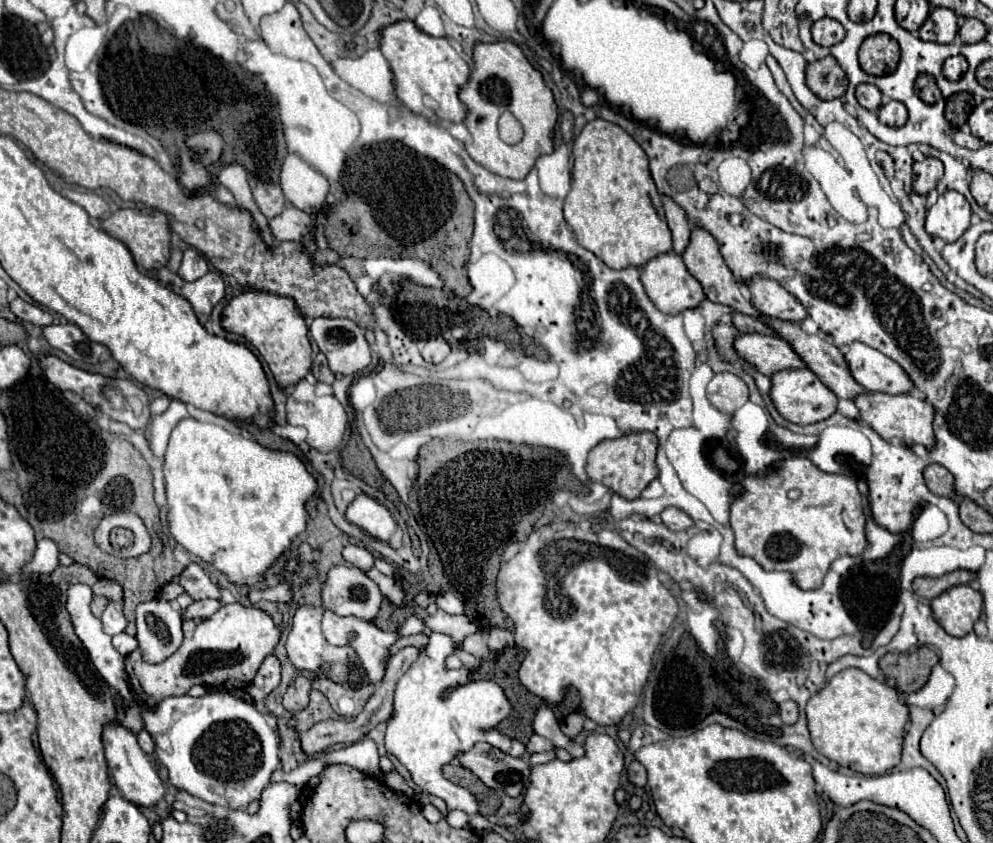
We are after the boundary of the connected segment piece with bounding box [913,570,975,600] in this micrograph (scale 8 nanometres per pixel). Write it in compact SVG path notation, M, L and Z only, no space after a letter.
M955 570L939 578L917 578L913 580L913 592L925 600L933 600L941 592L959 586L959 584L969 584L975 580L975 574L969 570Z

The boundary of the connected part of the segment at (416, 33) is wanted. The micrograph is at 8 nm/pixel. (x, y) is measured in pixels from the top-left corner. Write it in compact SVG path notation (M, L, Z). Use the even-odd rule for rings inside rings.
M401 20L393 28L385 28L381 38L381 52L389 60L395 76L397 98L415 114L429 118L429 122L439 124L441 120L463 122L467 116L467 106L459 100L459 90L469 82L469 64L465 58L449 44L447 38L433 38L423 34L413 22Z

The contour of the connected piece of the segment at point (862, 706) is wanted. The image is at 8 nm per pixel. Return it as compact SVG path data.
M859 668L835 674L805 706L811 742L819 754L861 774L885 774L901 760L901 740L909 708L899 702L895 688L867 676Z

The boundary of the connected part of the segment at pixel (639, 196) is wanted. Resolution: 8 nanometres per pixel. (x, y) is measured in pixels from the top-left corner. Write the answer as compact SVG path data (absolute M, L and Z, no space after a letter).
M603 118L591 120L591 122L581 130L581 134L575 138L575 142L573 142L573 158L575 158L572 168L573 179L571 182L571 192L569 192L567 200L565 200L565 220L567 220L567 224L573 228L573 232L575 232L575 236L577 236L577 242L579 242L583 248L587 248L589 252L593 252L593 254L595 254L597 258L601 258L609 268L615 268L615 270L625 268L625 266L637 266L637 268L639 268L639 266L643 266L647 260L651 260L653 256L659 256L659 254L665 254L665 252L671 250L671 230L669 230L665 218L657 214L657 210L655 210L655 206L653 206L653 202L651 202L651 198L649 198L649 192L655 192L655 182L653 182L651 174L649 174L649 158L647 158L647 154L643 152L643 148L641 148L621 126L617 126L617 124L613 124L613 122L607 122L607 120L603 120Z

